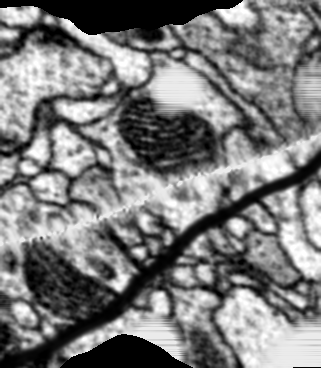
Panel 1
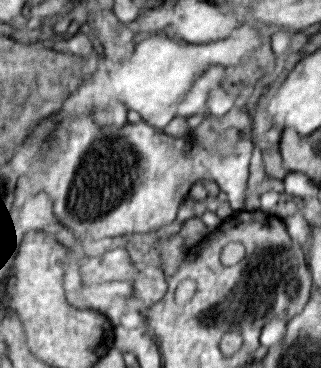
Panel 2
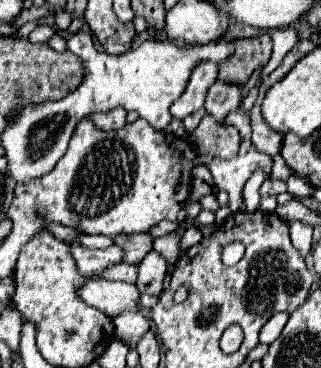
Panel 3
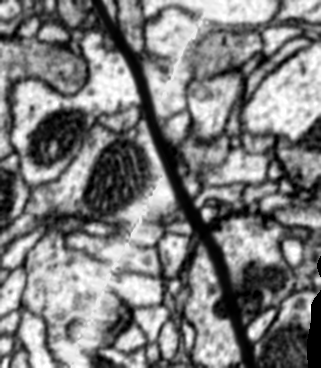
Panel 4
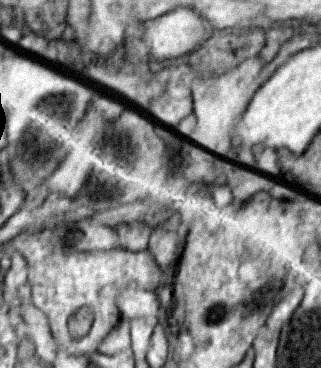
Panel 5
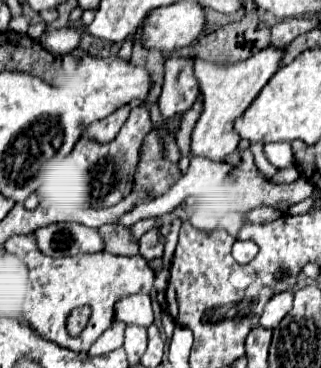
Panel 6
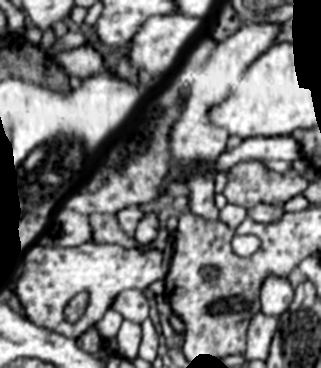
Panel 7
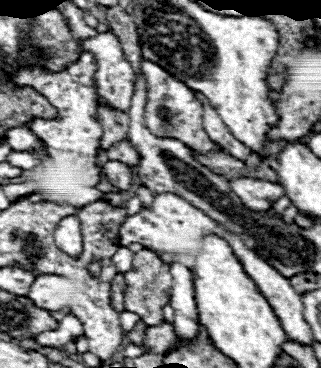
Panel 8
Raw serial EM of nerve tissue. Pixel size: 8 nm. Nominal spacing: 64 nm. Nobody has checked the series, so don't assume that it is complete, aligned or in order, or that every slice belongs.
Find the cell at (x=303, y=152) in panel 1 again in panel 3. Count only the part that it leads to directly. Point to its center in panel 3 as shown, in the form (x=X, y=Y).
(x=116, y=38)

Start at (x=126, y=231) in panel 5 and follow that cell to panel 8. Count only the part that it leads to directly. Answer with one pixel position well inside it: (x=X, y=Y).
(x=114, y=123)

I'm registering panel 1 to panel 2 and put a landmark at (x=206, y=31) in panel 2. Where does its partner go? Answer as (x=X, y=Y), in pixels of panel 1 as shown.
(x=312, y=212)

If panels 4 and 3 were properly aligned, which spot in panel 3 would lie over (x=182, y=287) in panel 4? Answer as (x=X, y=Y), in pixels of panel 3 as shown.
(x=163, y=298)

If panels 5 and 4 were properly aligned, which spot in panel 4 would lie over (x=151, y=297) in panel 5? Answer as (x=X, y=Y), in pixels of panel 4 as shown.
(x=162, y=289)

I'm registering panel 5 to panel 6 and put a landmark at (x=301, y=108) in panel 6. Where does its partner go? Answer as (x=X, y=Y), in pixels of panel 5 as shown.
(x=293, y=114)

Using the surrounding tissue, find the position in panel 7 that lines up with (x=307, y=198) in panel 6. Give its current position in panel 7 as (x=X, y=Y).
(x=306, y=193)

